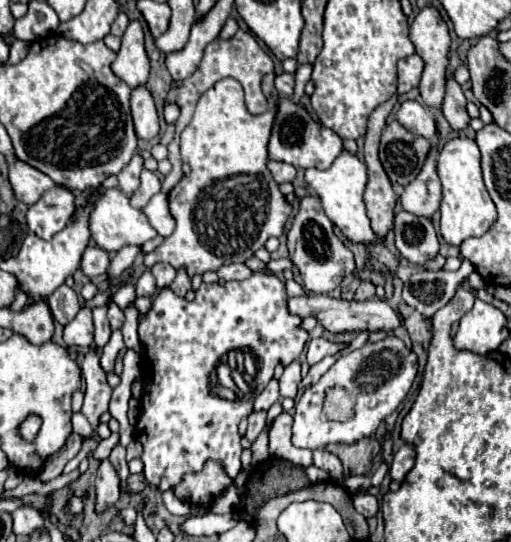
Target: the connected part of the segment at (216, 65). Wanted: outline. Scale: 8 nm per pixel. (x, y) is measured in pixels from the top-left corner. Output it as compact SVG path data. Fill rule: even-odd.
M238 30L230 40L216 40L216 42L210 42L206 46L206 52L202 56L202 62L200 66L196 68L196 72L186 78L182 84L172 84L172 90L168 92L168 98L166 100L174 100L178 106L180 106L180 118L176 122L176 134L174 134L174 140L168 144L168 150L170 150L170 164L172 164L172 170L170 174L164 178L162 182L162 192L168 194L176 184L178 180L182 178L182 160L180 160L180 148L178 148L178 142L180 142L180 132L186 128L186 124L192 120L192 114L194 114L194 106L198 102L198 98L210 88L214 86L218 80L222 78L234 78L242 84L244 88L244 96L246 96L246 108L250 114L262 114L266 112L268 108L268 102L260 90L260 80L264 78L264 74L272 72L274 64L272 64L272 58L260 48L260 44L256 42L256 38L250 34L250 32L244 32L244 30Z

